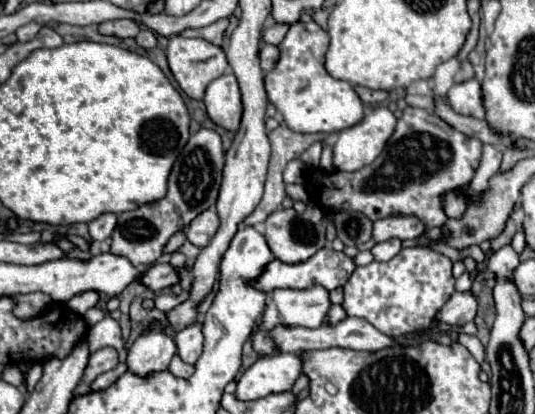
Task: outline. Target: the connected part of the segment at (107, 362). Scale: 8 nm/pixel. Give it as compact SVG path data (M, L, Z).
M103 347L95 353L91 353L91 359L85 367L85 373L81 377L81 381L77 383L77 387L73 389L73 395L85 395L91 391L91 383L95 381L97 375L105 373L105 371L111 371L115 365L117 365L117 351L113 347Z

